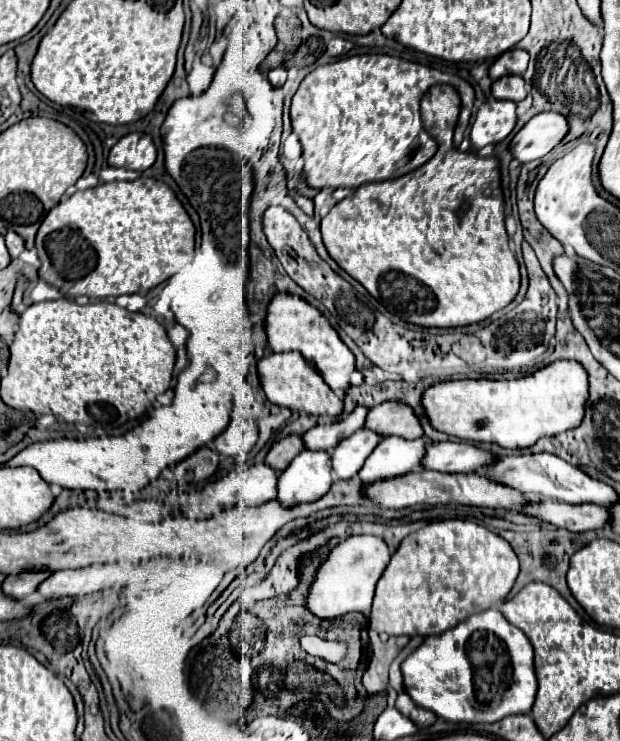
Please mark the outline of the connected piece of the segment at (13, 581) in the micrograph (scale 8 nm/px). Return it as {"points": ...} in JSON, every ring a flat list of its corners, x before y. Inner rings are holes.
{"points":[[38,571,38,573,18,573,18,575,10,575,6,579,6,585,2,585,2,593,16,597,16,599,24,599,26,595,32,595,38,591,40,583,46,581,46,577,50,577,52,571]]}

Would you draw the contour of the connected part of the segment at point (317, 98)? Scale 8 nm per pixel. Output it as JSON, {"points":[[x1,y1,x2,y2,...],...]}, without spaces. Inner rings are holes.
{"points":[[356,55,314,69,290,107,292,129,304,149,306,183,314,189,358,189,364,183,396,179,426,163,438,147,422,127,420,99,434,83,454,83,460,93,462,109,454,129,454,145,460,145,474,105,468,81,388,55]]}

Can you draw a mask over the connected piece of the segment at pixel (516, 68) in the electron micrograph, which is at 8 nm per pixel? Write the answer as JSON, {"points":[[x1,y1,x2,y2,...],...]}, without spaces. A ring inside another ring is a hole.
{"points":[[510,49,506,53,502,53,490,67,490,77,498,79,504,77,506,73,514,73,514,75,524,75,528,67,528,53,524,49]]}

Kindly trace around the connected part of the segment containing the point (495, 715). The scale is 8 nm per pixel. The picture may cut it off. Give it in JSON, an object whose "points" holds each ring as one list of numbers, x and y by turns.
{"points":[[492,607,474,617,468,617,468,621,462,621,462,625,456,625,446,633,426,637,424,643,402,663,404,689,416,705,436,713,446,721,496,723,502,717,528,713,532,709,538,689,532,657,532,645,528,637,518,627,510,625,496,607]]}

